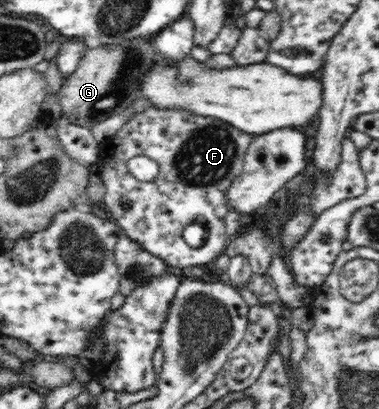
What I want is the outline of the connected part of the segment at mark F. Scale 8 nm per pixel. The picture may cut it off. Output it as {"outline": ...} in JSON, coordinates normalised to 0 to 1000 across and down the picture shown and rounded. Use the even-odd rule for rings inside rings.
{"outline":[[[380,264],[303,330],[261,352],[259,425],[280,455],[269,501],[293,521],[325,575],[427,633],[446,653],[554,643],[591,619],[607,589],[591,550],[602,521],[594,472],[644,413],[644,386],[662,345],[662,328],[567,286],[538,286],[491,269]],[[361,379],[417,396],[412,438],[364,443],[340,421],[335,399]],[[322,487],[348,499],[340,513],[322,513]],[[504,545],[528,548],[549,570],[528,604],[507,606],[485,592],[480,565]]]}

